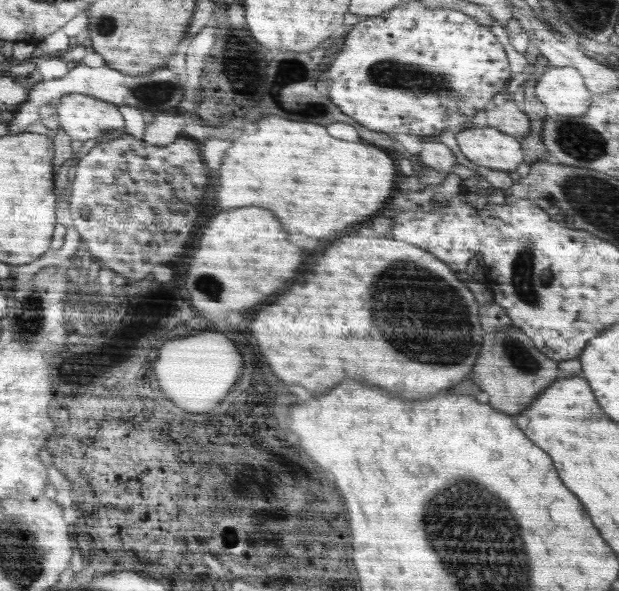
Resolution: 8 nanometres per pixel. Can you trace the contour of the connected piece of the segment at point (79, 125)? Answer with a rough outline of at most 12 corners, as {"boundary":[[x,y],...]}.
{"boundary":[[75,93],[56,106],[60,124],[88,145],[125,129],[120,108]]}

